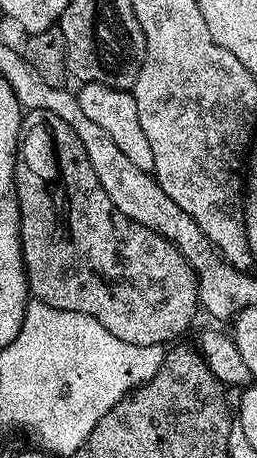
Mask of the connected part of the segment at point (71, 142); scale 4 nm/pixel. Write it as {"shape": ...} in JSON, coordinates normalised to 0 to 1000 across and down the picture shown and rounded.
{"shape":[[[132,236],[89,255],[78,275],[78,303],[62,325],[62,430],[78,443],[78,535],[93,566],[93,594],[109,603],[109,635],[136,653],[210,668],[226,677],[335,686],[377,699],[397,712],[412,712],[412,721],[428,721],[428,729],[444,729],[444,738],[475,738],[475,747],[506,747],[537,755],[650,753],[650,742],[693,740],[743,712],[747,697],[759,694],[763,681],[770,683],[778,659],[755,590],[669,533],[634,528],[529,533],[529,515],[510,507],[518,500],[506,496],[502,483],[486,480],[436,452],[412,415],[397,415],[397,406],[366,380],[366,362],[350,362],[350,345],[335,345],[335,328],[319,319],[319,310],[288,293],[288,284],[272,284],[272,275],[257,266],[241,266],[241,258],[226,258],[226,249]]]}

